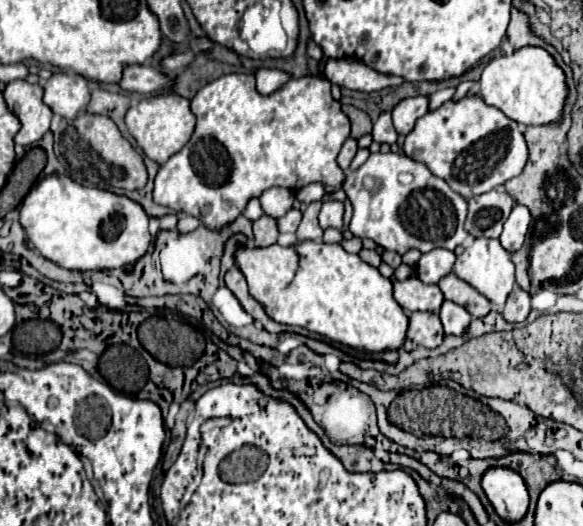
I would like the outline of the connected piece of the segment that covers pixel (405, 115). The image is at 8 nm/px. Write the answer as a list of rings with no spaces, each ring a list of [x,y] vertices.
[[[412,96],[402,98],[392,108],[392,120],[398,134],[408,134],[414,128],[414,122],[428,112],[428,96]]]

